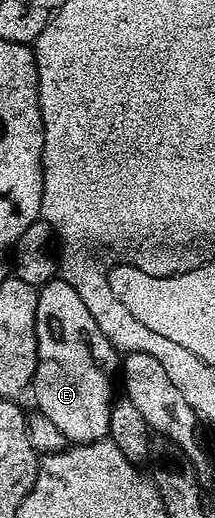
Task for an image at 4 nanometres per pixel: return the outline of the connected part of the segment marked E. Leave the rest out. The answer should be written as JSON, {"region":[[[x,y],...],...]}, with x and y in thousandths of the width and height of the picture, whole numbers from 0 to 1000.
{"region":[[[247,539],[181,552],[167,568],[167,714],[149,726],[140,759],[167,764],[163,788],[270,824],[316,855],[409,859],[502,844],[521,766],[521,726],[549,720],[549,680],[456,639],[456,624],[381,585],[381,566],[340,544]]]}

